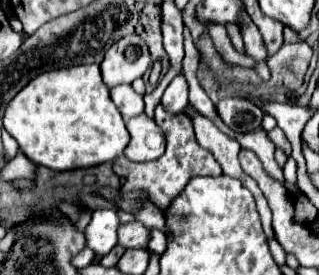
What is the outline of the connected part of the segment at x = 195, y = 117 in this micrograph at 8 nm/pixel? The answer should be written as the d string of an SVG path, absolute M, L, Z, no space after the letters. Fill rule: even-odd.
M186 105L184 111L192 123L194 123L194 131L196 131L196 141L208 149L216 161L220 163L224 175L230 175L230 177L236 177L240 179L248 191L254 195L256 199L256 205L258 205L258 213L260 213L260 221L262 221L262 227L264 227L264 233L266 237L274 237L274 231L272 231L272 215L270 215L270 207L262 195L262 191L258 189L256 181L252 177L248 177L240 163L238 163L238 151L240 151L240 143L230 139L226 133L222 133L208 117L204 117L200 111L196 111L192 105Z

